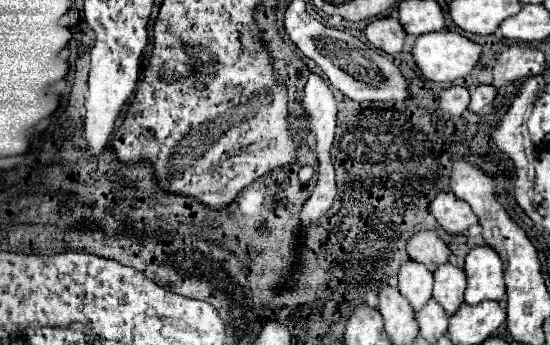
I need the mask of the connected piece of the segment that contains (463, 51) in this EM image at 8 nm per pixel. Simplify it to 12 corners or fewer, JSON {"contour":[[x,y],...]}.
{"contour":[[448,30],[422,34],[412,58],[432,82],[476,66],[480,44]]}

